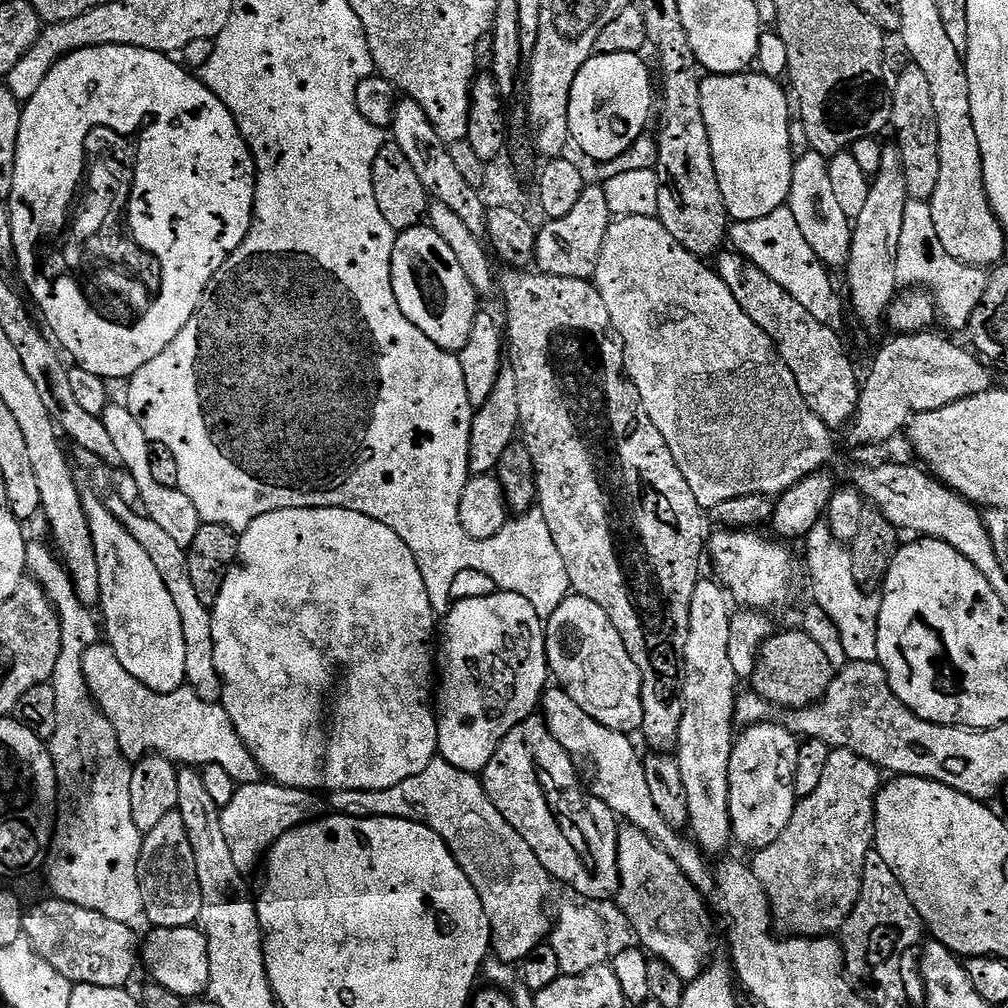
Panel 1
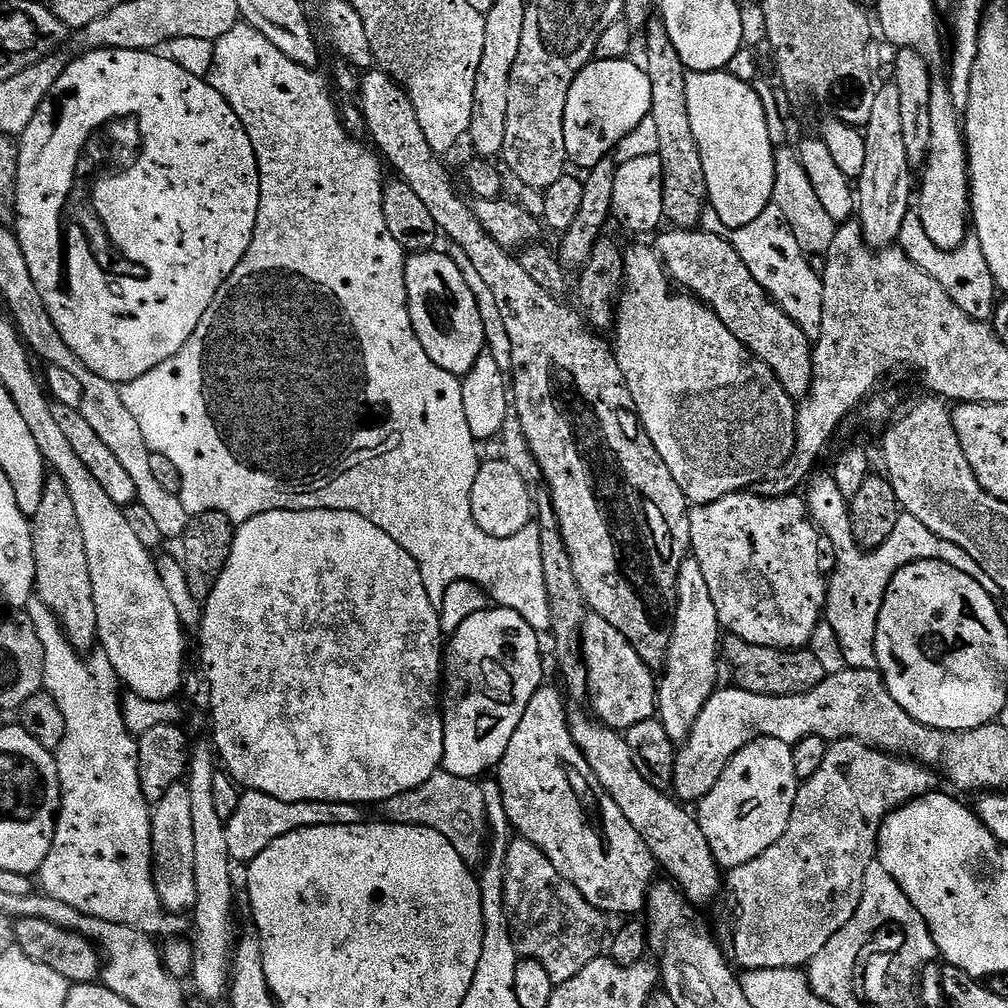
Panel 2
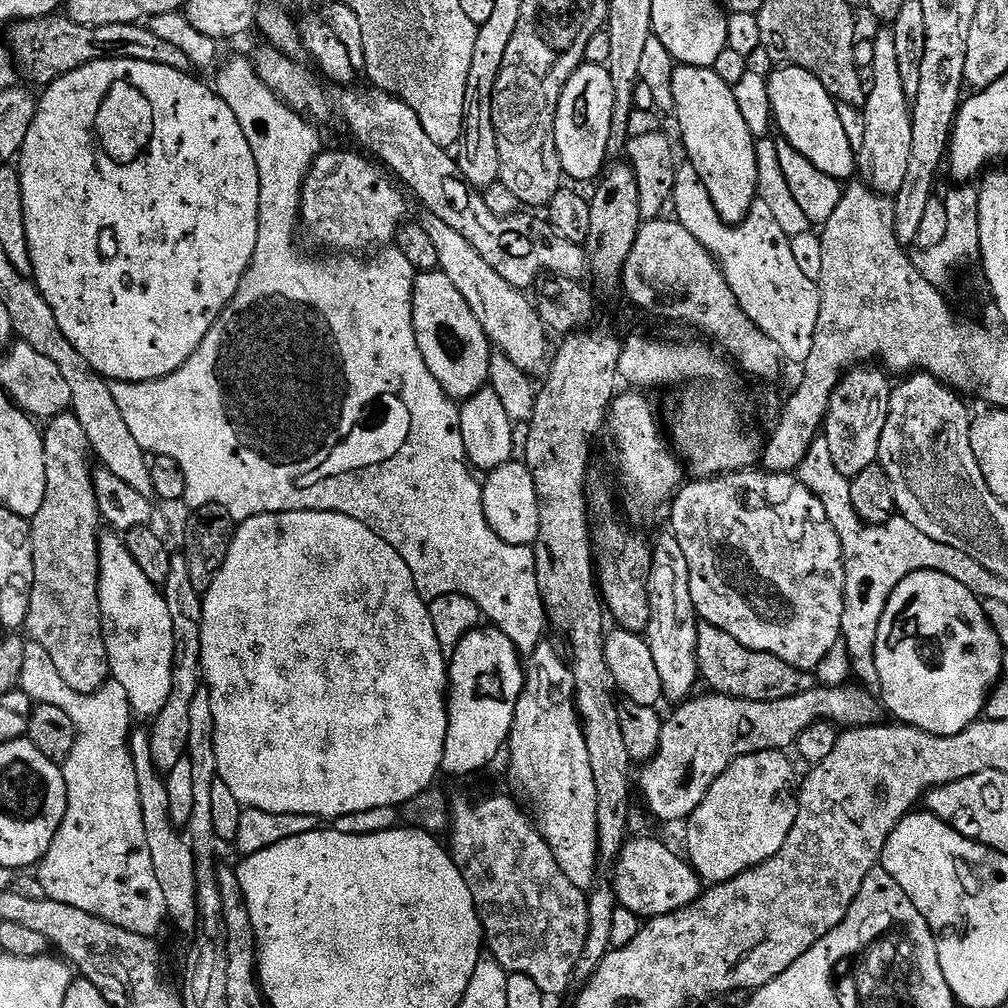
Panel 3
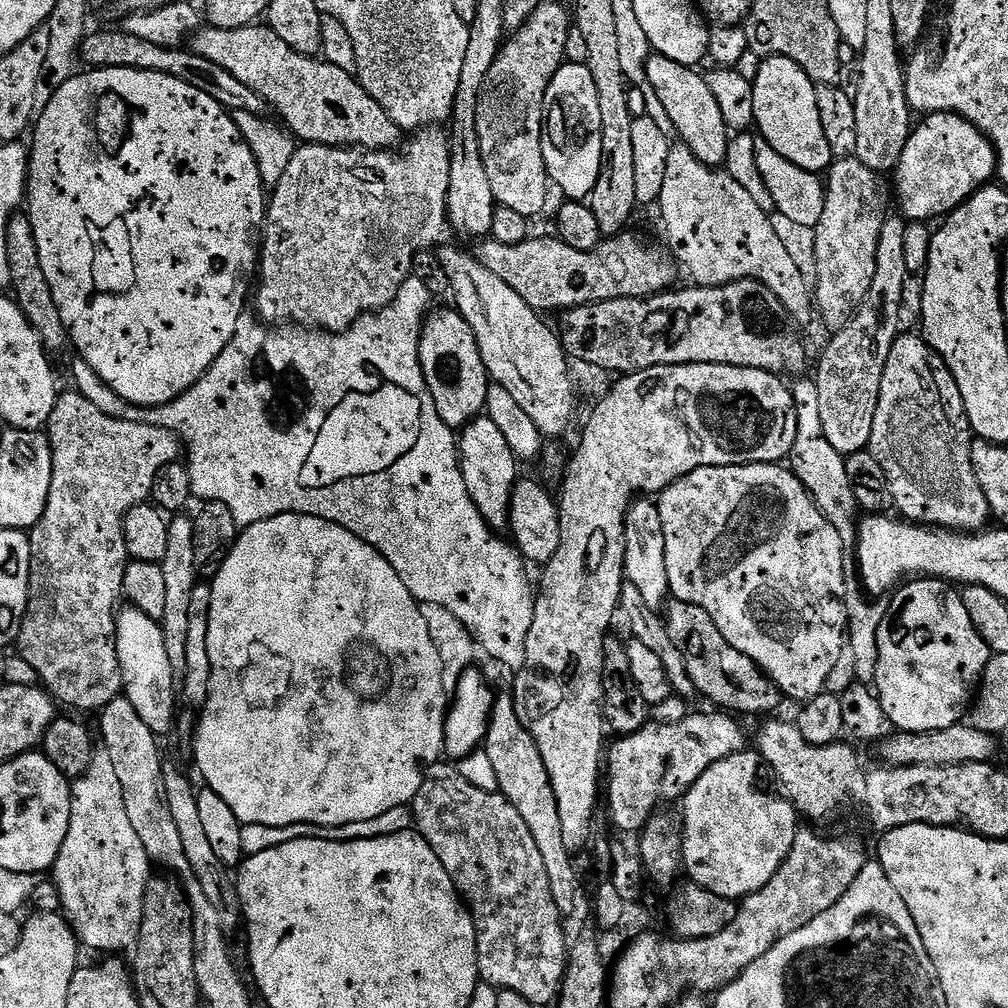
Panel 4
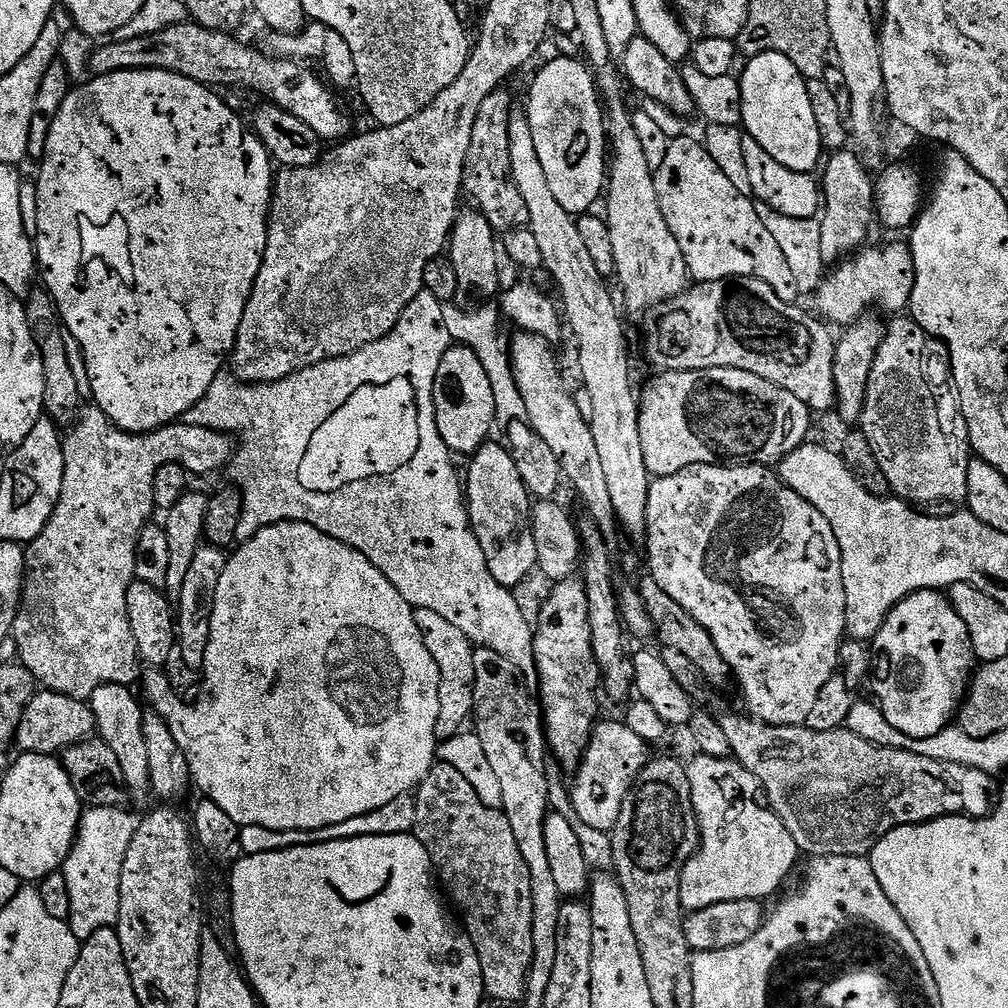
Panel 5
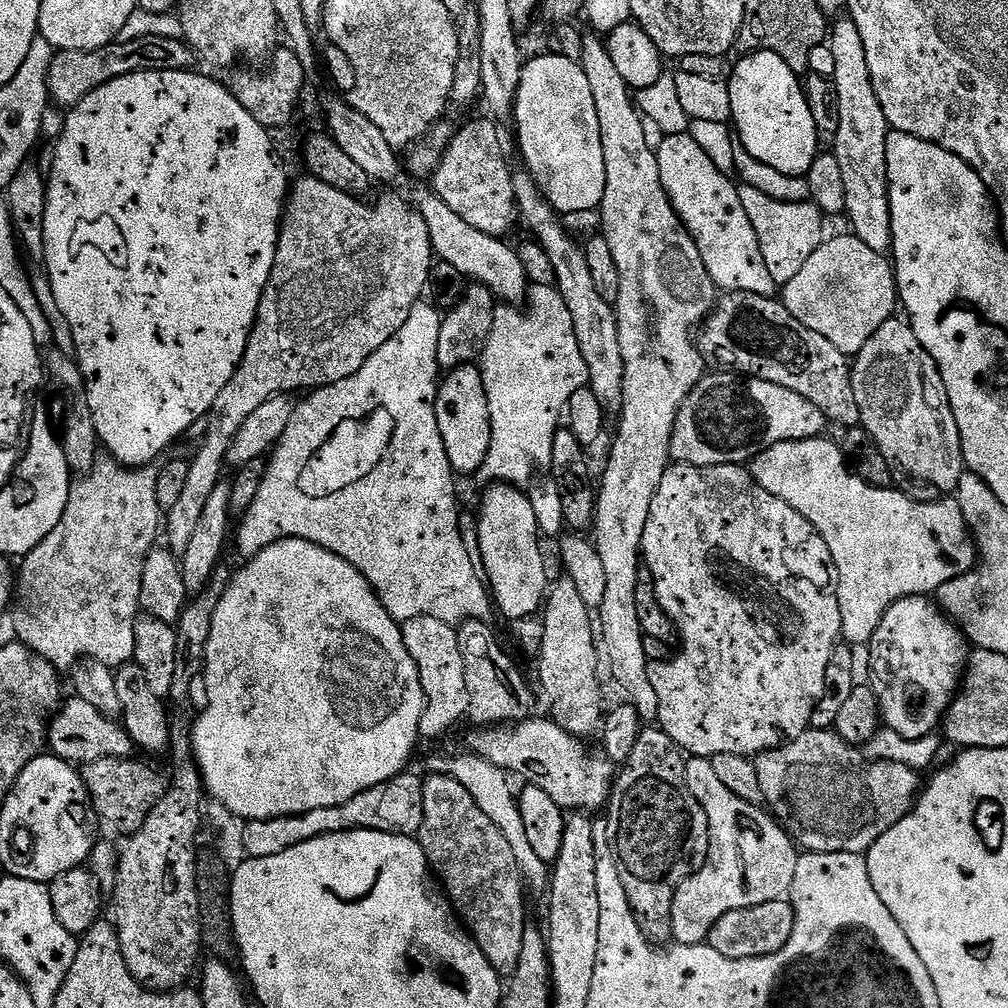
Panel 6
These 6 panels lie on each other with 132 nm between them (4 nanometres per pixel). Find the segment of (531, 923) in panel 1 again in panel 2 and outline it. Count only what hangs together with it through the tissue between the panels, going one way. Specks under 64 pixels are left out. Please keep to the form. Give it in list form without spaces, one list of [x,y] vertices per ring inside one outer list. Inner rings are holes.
[[[441,770],[415,790],[394,794],[394,798],[379,805],[378,812],[389,824],[421,824],[424,828],[438,830],[468,865],[476,866],[480,860],[480,836],[488,832],[488,804],[478,785],[476,780],[458,778]]]

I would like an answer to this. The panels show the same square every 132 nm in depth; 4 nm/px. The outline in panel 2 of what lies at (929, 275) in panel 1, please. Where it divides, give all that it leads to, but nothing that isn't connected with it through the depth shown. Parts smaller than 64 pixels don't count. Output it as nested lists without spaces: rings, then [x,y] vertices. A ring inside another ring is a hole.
[[[909,210],[906,222],[902,222],[898,246],[908,255],[910,262],[926,270],[926,274],[930,274],[930,278],[934,278],[934,282],[938,282],[938,286],[942,286],[942,290],[946,290],[946,294],[950,294],[959,308],[970,314],[970,318],[991,321],[998,303],[998,289],[994,274],[990,274],[986,254],[982,254],[982,246],[975,234],[969,234],[964,239],[964,244],[954,250],[938,250],[922,226],[919,211]]]

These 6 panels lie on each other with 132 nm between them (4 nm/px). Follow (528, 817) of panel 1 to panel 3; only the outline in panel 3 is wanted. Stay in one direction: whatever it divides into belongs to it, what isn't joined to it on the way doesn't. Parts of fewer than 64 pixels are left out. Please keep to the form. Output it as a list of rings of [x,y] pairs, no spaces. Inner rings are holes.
[[[541,642],[527,657],[524,689],[516,703],[512,733],[508,735],[506,745],[508,776],[512,779],[511,791],[517,797],[525,796],[532,803],[530,812],[534,823],[544,835],[544,841],[550,846],[558,866],[562,866],[562,874],[566,874],[574,886],[588,890],[598,880],[598,789],[594,787],[590,753],[586,751],[586,738],[580,725],[580,716],[576,712],[572,669],[561,649],[557,648],[548,642]],[[648,836],[629,839],[614,865],[616,903],[639,918],[665,916],[690,906],[700,897],[702,881],[683,855],[675,856],[660,840]]]

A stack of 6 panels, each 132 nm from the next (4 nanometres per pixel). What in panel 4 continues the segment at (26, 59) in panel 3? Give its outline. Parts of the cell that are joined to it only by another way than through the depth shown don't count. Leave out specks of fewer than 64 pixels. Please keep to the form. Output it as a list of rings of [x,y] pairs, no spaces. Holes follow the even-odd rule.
[[[123,30],[94,32],[85,35],[79,48],[80,60],[83,63],[88,63],[85,65],[89,69],[141,68],[147,72],[161,72],[170,78],[178,78],[182,82],[186,82],[186,86],[194,86],[194,90],[202,90],[202,94],[210,94],[210,98],[214,98],[214,102],[218,102],[222,107],[231,110],[233,113],[254,112],[264,114],[269,111],[266,101],[258,94],[254,94],[254,90],[250,90],[250,86],[238,82],[238,78],[234,78],[234,74],[222,70],[222,66],[207,61],[197,52],[187,50],[182,46],[164,47],[155,45],[143,38],[136,38],[133,34],[128,34]]]

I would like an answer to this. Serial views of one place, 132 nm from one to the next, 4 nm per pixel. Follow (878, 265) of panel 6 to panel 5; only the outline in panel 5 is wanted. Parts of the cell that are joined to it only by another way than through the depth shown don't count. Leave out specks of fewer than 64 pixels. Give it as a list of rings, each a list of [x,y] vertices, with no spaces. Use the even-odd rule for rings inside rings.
[[[907,243],[888,244],[885,248],[865,247],[859,255],[852,254],[841,259],[823,277],[819,288],[814,293],[817,308],[815,311],[832,326],[835,324],[847,326],[856,323],[871,309],[868,308],[871,304],[876,308],[881,308],[881,310],[876,309],[881,313],[903,313],[912,302],[915,277],[912,249]]]

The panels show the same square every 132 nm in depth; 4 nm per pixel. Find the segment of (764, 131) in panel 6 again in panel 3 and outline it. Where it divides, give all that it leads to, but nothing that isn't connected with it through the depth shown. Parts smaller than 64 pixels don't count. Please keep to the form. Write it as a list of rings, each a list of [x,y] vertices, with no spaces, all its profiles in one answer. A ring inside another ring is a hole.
[[[780,66],[775,71],[766,80],[768,100],[775,131],[784,135],[781,136],[783,143],[794,146],[794,150],[798,150],[806,162],[814,162],[822,174],[830,174],[830,178],[841,182],[851,181],[858,172],[858,153],[851,148],[838,118],[837,100],[810,70]]]

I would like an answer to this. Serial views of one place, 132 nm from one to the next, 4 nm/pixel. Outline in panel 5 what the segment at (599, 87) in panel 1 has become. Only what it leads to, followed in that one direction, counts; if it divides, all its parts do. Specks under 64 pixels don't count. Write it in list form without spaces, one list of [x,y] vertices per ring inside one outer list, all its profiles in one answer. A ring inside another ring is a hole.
[[[552,58],[552,61],[537,74],[532,80],[532,89],[528,92],[528,104],[526,103],[528,121],[530,122],[530,134],[534,134],[534,147],[538,149],[538,162],[542,162],[542,170],[546,173],[546,179],[550,181],[550,191],[554,194],[554,199],[562,206],[562,210],[573,214],[588,214],[593,211],[596,199],[601,199],[606,188],[606,112],[602,107],[602,97],[596,87],[593,73],[587,63],[579,59],[566,60],[563,58]]]

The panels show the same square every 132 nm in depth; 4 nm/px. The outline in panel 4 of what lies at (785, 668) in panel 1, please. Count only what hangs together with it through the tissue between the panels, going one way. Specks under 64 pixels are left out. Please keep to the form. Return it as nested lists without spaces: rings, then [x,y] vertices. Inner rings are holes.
[[[675,598],[669,599],[666,604],[666,623],[668,633],[682,650],[682,662],[686,662],[686,674],[690,674],[690,682],[694,682],[697,693],[701,697],[713,700],[715,707],[727,710],[732,714],[745,712],[748,716],[760,716],[763,712],[772,714],[782,701],[782,693],[768,676],[768,673],[756,663],[746,658],[726,638],[722,638],[722,630],[714,626],[714,618],[702,610],[702,606],[694,606],[690,602],[682,602]]]

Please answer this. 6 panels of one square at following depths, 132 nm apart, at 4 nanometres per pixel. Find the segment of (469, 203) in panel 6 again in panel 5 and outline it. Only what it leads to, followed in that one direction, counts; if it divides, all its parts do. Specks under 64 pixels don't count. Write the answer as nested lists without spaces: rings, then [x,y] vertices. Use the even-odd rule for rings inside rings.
[[[501,90],[490,94],[478,110],[478,122],[474,122],[474,138],[470,138],[470,154],[466,154],[463,191],[473,200],[475,207],[497,230],[523,228],[528,223],[526,198],[518,194],[518,186],[512,181],[510,170],[510,114],[514,101]]]

